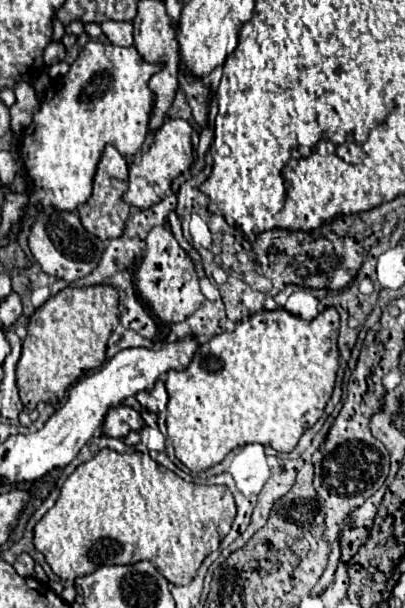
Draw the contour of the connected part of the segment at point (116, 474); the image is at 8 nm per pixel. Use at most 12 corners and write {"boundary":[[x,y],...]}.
{"boundary":[[103,448],[33,542],[69,582],[147,560],[185,586],[231,530],[227,486]]}

